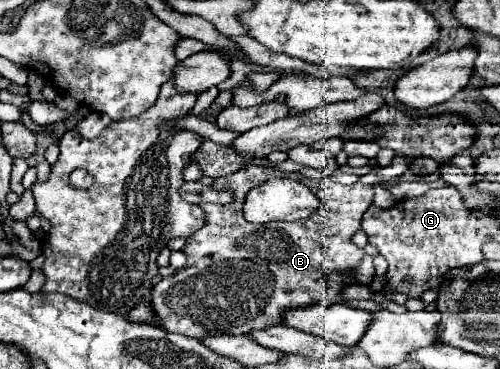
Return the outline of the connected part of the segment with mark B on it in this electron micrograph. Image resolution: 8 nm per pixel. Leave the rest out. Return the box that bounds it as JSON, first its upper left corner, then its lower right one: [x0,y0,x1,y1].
[150,164,372,338]

